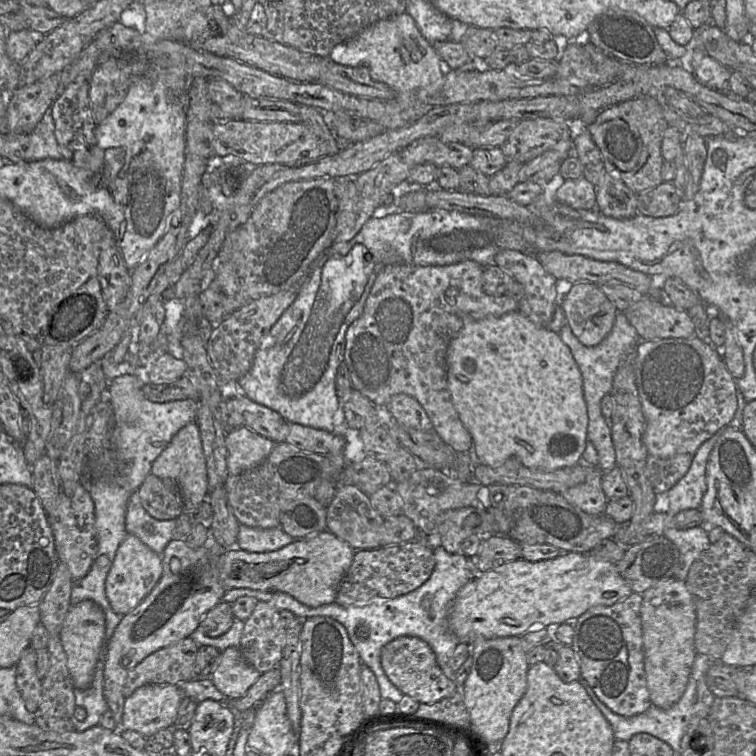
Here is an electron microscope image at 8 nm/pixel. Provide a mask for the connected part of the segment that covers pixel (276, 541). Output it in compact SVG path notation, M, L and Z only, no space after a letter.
M239 524L236 547L247 552L265 553L279 550L295 540L281 527L261 529Z

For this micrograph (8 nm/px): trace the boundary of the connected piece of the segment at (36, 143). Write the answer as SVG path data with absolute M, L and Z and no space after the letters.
M50 108L29 133L30 144L25 157L28 161L63 159L54 135L55 123Z

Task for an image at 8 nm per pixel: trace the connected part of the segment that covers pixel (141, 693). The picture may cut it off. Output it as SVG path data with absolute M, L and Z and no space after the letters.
M146 684L125 698L120 728L153 737L161 729L173 729L183 698L179 685Z

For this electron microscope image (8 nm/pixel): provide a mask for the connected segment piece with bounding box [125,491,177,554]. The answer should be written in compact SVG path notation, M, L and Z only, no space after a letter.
M138 491L134 492L127 504L125 528L127 534L139 538L157 554L162 554L173 539L173 530L177 519L157 520L143 507Z

